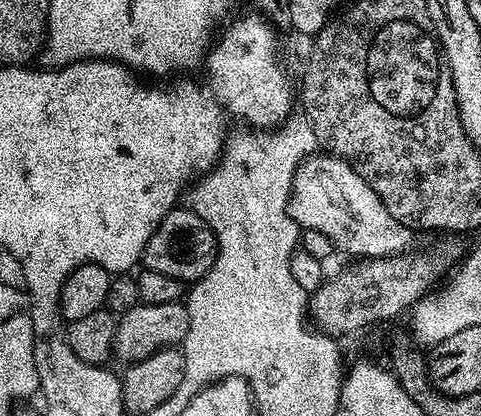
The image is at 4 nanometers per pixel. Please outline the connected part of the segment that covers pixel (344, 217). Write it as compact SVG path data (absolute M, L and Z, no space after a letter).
M314 154L302 161L293 176L289 213L302 229L315 229L331 238L336 251L373 259L406 253L414 246L416 231L399 222L370 184L345 160L332 154Z

